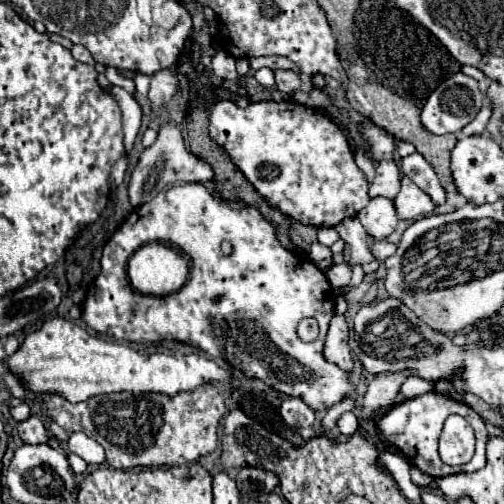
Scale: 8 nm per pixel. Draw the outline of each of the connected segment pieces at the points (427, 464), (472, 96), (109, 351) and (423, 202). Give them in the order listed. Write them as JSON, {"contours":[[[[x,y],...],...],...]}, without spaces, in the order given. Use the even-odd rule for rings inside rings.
{"contours":[[[[427,392],[423,396],[417,396],[417,398],[409,398],[409,400],[403,400],[399,404],[395,404],[391,410],[387,410],[383,416],[377,418],[377,428],[381,432],[381,436],[397,446],[405,456],[407,460],[417,466],[421,472],[433,476],[433,478],[441,478],[441,476],[449,476],[449,474],[459,474],[459,472],[475,472],[479,468],[485,466],[485,444],[489,440],[487,436],[487,426],[485,422],[481,420],[481,416],[471,408],[467,406],[465,402],[459,402],[447,394],[441,394],[441,392]],[[449,414],[459,414],[463,416],[471,428],[475,430],[475,436],[477,436],[477,450],[475,450],[475,456],[471,458],[471,462],[463,464],[463,466],[447,466],[441,462],[439,458],[439,452],[437,452],[437,440],[441,436],[441,430],[443,430],[443,422]]],[[[463,72],[451,76],[445,80],[433,94],[427,99],[427,104],[421,110],[421,122],[423,126],[433,132],[433,134],[449,134],[449,132],[459,132],[463,126],[467,126],[477,112],[483,106],[483,94],[479,90],[477,80],[465,76]]],[[[51,318],[39,330],[29,334],[17,348],[17,352],[5,358],[5,366],[25,390],[37,394],[59,394],[71,404],[111,392],[159,392],[173,396],[183,390],[195,390],[197,386],[203,386],[207,382],[231,380],[229,372],[219,368],[207,356],[139,354],[125,344],[87,334],[81,326],[65,318]]],[[[403,176],[401,190],[393,202],[401,220],[417,220],[421,216],[431,214],[435,208],[433,200],[407,176]]]]}

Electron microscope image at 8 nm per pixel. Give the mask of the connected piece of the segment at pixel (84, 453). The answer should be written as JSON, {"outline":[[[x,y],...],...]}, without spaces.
{"outline":[[[77,432],[77,434],[71,434],[69,442],[69,452],[81,456],[89,466],[99,466],[105,462],[105,452],[103,448],[89,436],[85,436],[83,432]]]}

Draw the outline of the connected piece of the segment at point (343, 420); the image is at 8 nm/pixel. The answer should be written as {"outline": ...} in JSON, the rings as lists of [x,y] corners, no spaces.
{"outline":[[[345,412],[345,414],[341,414],[337,426],[339,426],[339,430],[341,430],[345,436],[351,436],[351,434],[355,434],[355,430],[359,428],[359,420],[357,420],[357,416],[355,416],[353,412]]]}

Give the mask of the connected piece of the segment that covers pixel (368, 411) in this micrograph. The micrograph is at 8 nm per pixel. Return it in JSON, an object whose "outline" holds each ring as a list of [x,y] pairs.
{"outline":[[[379,372],[371,378],[369,390],[363,398],[363,418],[371,416],[379,408],[389,408],[395,404],[395,396],[405,378],[415,376],[415,372]]]}

